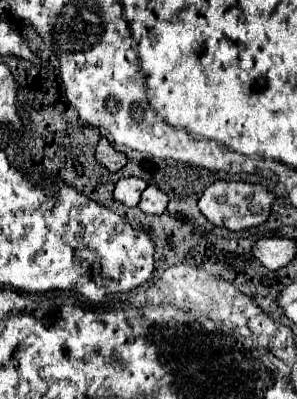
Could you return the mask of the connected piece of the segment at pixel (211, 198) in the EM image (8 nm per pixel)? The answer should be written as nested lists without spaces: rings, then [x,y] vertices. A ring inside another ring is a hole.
[[[216,180],[204,190],[202,198],[198,200],[198,208],[216,226],[222,226],[228,230],[246,230],[252,226],[260,226],[268,220],[272,202],[274,202],[274,192],[270,192],[268,188],[260,184]]]

